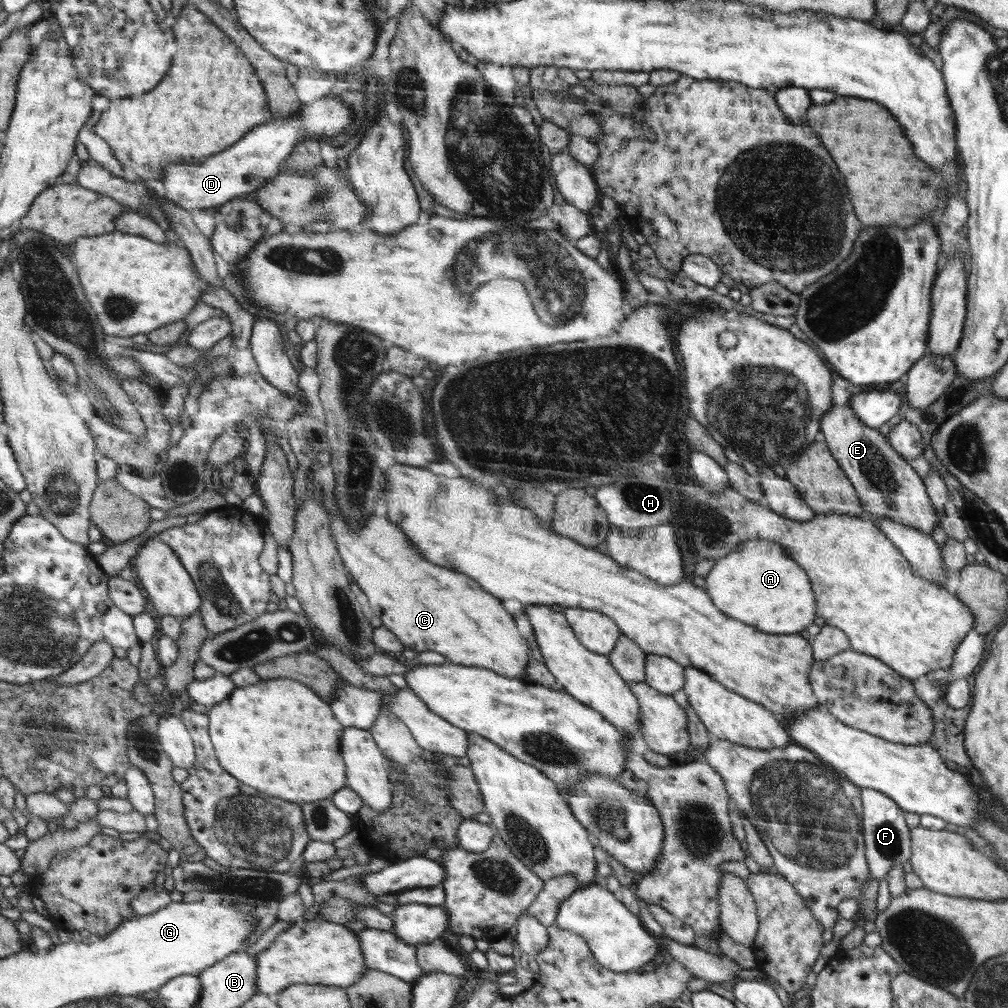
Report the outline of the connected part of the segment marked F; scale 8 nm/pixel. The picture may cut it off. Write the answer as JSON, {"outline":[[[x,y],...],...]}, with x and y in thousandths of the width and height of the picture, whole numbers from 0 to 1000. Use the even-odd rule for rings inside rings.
{"outline":[[[855,782],[855,800],[857,800],[858,845],[864,870],[869,873],[879,871],[881,865],[889,859],[896,859],[904,852],[904,823],[901,821],[896,803],[884,791],[866,782]]]}

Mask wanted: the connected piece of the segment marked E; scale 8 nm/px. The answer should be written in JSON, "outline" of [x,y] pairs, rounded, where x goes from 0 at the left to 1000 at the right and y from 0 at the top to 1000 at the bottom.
{"outline":[[[842,397],[839,402],[824,405],[824,407],[818,409],[817,415],[814,416],[814,431],[815,437],[825,448],[825,452],[829,454],[829,457],[835,462],[836,467],[847,481],[852,496],[859,506],[858,513],[882,514],[887,518],[902,521],[917,530],[925,530],[933,516],[920,488],[916,473],[903,462],[902,458],[899,458],[899,455],[895,456],[893,454],[893,450],[885,445],[884,439],[879,438],[879,435],[871,427],[867,427],[867,425],[863,425],[854,419],[844,406]]]}

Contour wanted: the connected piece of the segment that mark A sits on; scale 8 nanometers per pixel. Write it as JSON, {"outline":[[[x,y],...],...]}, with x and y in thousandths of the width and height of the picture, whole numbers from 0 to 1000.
{"outline":[[[765,536],[738,537],[738,544],[708,560],[698,579],[710,603],[759,628],[791,629],[810,613],[810,593],[801,567],[784,554],[777,541]]]}

